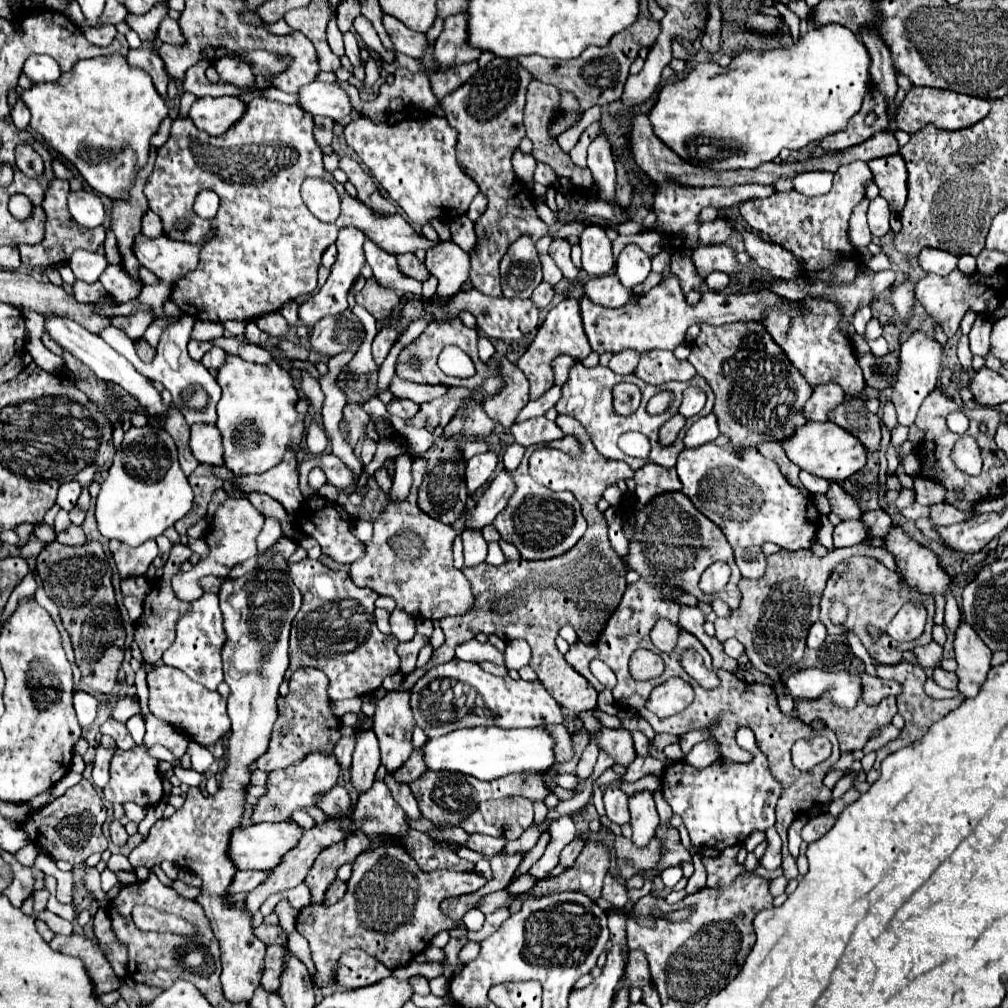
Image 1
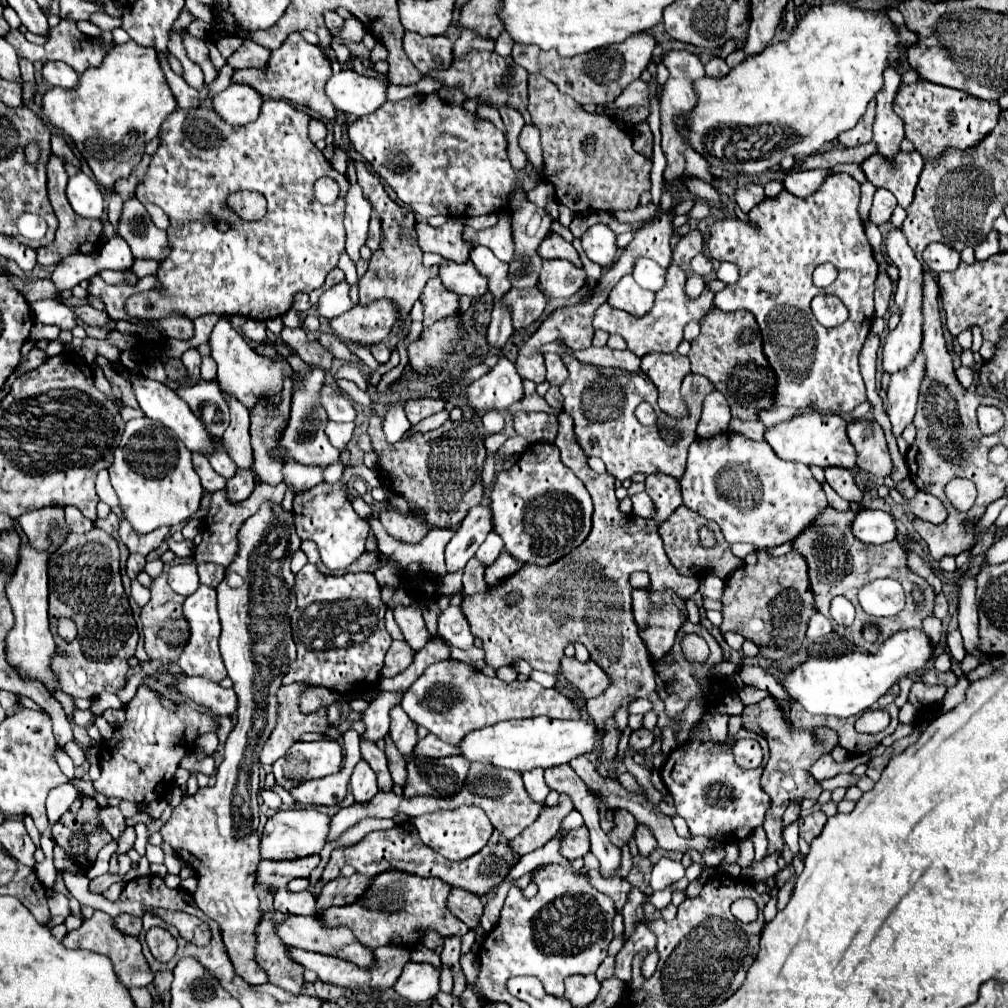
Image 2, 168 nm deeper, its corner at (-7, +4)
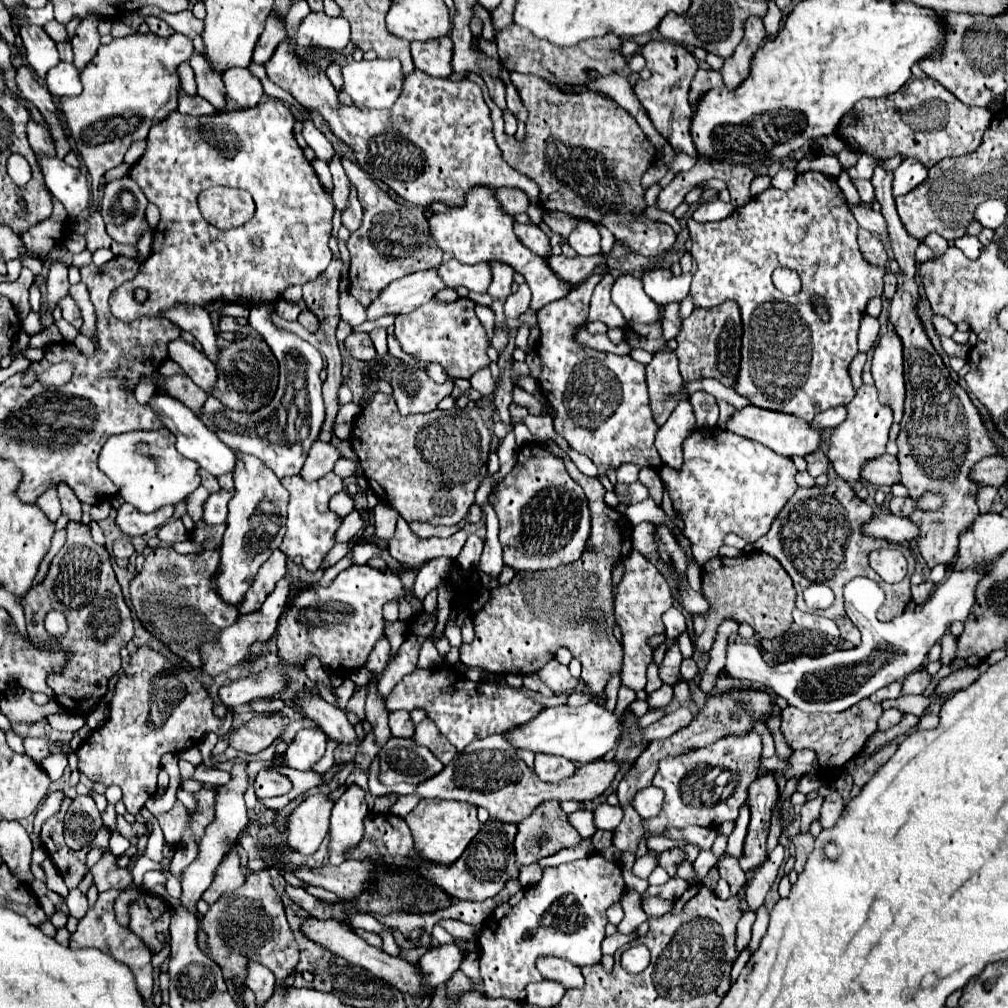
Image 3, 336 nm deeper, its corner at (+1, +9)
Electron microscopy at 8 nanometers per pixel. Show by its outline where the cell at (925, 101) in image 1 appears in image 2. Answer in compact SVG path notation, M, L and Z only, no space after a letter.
M928 80L902 84L894 98L894 110L904 122L906 138L926 160L940 158L948 148L966 150L978 146L978 142L982 142L982 138L994 130L1000 116L998 102L978 100L954 88L930 84Z

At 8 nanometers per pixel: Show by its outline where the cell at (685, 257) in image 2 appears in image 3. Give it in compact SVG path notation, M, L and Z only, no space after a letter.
M512 73L512 83L522 99L522 103L528 109L528 133L526 141L518 143L512 149L512 157L506 161L518 169L520 173L526 173L530 179L534 179L540 187L540 203L546 211L566 211L576 217L588 217L596 223L606 225L618 241L634 249L642 255L654 255L662 257L666 251L672 251L676 243L676 233L670 225L648 221L640 217L640 211L644 209L644 189L640 185L640 177L648 171L648 167L656 159L656 149L648 143L638 123L630 117L628 111L618 107L616 103L600 97L598 93L564 93L556 85L534 77L534 75L522 75Z

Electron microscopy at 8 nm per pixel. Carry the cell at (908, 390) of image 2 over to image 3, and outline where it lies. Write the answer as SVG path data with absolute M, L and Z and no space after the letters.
M862 385L856 391L856 397L846 405L848 407L848 417L844 423L840 423L832 437L830 437L830 449L828 449L828 459L834 467L834 471L846 479L848 483L858 481L860 477L860 469L864 465L864 461L880 457L886 449L888 443L888 431L892 427L892 409L880 401L878 397L878 389L876 387L868 387Z

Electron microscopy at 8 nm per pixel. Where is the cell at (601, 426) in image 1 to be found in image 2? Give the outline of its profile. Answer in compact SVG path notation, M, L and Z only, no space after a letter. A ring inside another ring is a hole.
M562 352L558 356L562 358L564 366L568 368L568 378L560 386L562 398L564 398L562 410L572 416L574 434L578 438L580 448L588 456L602 458L608 474L612 474L620 482L624 482L626 478L630 478L636 472L642 472L646 476L654 474L654 472L662 472L662 474L674 476L674 478L680 478L684 474L688 446L690 446L690 442L696 440L696 424L700 420L700 408L702 408L704 398L714 391L714 386L708 382L706 377L699 374L688 374L684 378L680 391L692 414L688 418L684 418L682 422L674 422L674 418L662 414L662 410L658 408L658 404L656 404L658 392L646 374L642 374L642 372L630 374L630 372L614 370L612 376L602 376L596 366L584 364L584 362L576 360L574 356L570 356L568 352ZM640 402L648 402L654 408L656 418L658 418L654 426L642 426L636 420L634 408ZM662 430L674 430L680 434L680 438L674 444L668 444L662 438Z

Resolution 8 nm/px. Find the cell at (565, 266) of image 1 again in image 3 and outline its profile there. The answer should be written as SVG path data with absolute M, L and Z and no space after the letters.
M514 223L514 233L522 241L522 245L526 249L530 249L532 253L538 253L540 257L548 257L550 255L550 251L552 251L550 239L548 239L548 235L538 225Z

